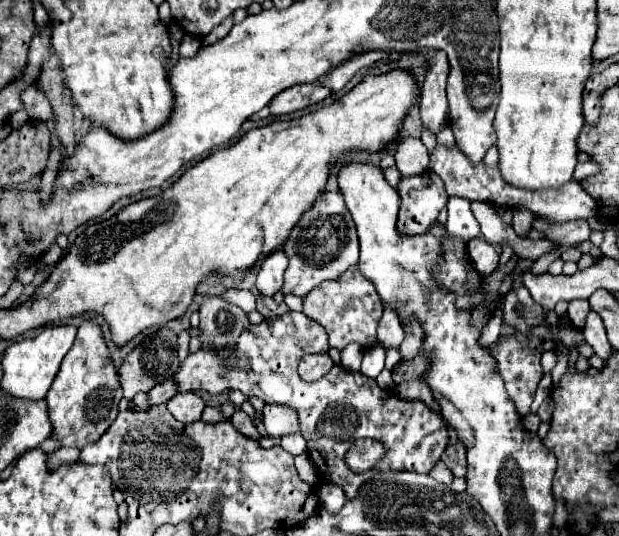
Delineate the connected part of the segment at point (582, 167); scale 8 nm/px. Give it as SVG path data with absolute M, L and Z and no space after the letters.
M585 162L585 163L578 163L576 165L574 174L573 174L573 179L576 181L580 181L583 178L590 176L594 173L596 173L599 169L599 166L597 163L593 162Z

